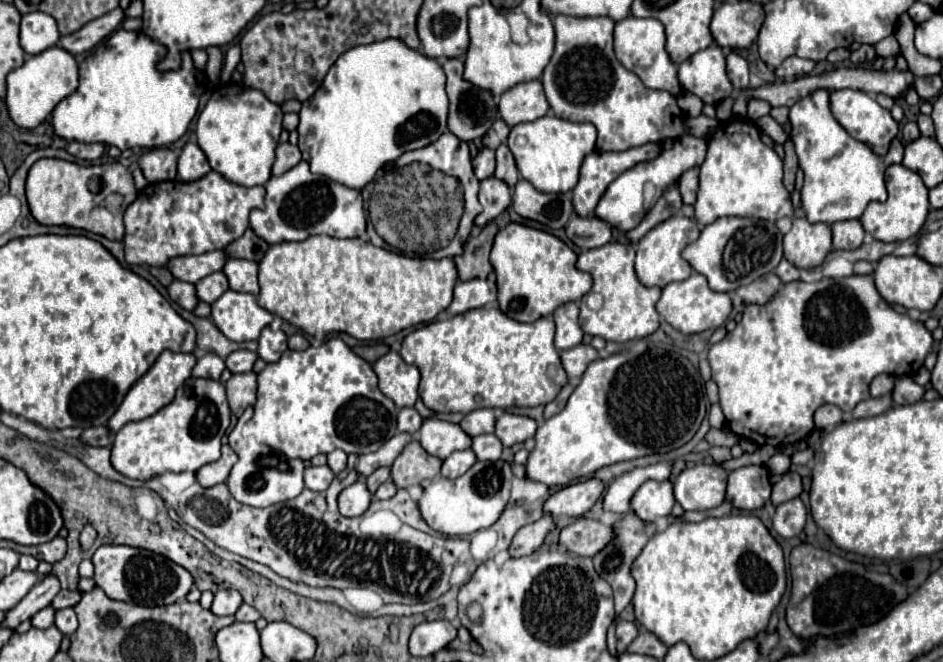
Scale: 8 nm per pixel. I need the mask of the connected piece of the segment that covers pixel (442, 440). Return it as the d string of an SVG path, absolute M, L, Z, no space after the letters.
M425 419L423 427L419 429L419 443L429 455L447 459L453 451L469 449L471 437L455 423L441 419Z

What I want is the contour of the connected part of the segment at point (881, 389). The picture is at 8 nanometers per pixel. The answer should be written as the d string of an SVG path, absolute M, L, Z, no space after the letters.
M877 375L871 383L871 397L881 397L881 395L893 391L893 385L895 385L893 375Z

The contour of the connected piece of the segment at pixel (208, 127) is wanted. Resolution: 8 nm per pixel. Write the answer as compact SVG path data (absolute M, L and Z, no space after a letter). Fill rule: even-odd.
M225 85L213 91L205 109L199 113L195 125L197 145L205 153L211 169L221 173L227 181L243 187L265 185L271 177L275 147L283 129L281 121L281 107L271 103L261 91L243 85Z

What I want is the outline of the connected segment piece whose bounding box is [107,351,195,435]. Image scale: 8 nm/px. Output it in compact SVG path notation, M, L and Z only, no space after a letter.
M163 351L157 361L151 365L151 369L137 381L133 383L133 387L127 391L123 403L119 405L119 411L115 411L115 415L109 419L107 427L109 431L115 435L125 423L131 421L141 421L145 417L151 417L153 413L157 413L159 409L163 409L167 403L171 403L171 399L175 397L177 387L183 385L185 379L191 377L195 365L195 355L191 353L175 353L175 351Z

